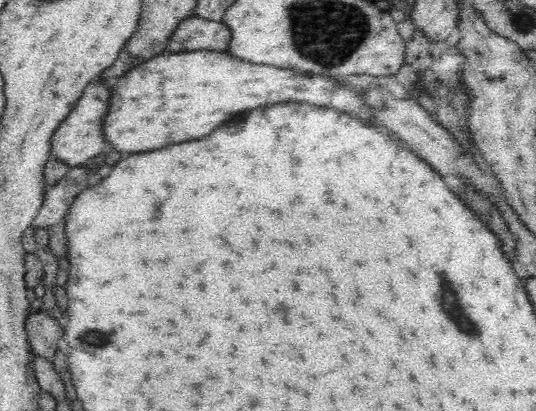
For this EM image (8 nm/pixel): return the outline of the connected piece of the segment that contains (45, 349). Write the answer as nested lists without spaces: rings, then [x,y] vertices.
[[[41,312],[30,315],[26,321],[27,337],[36,357],[51,360],[58,353],[58,341],[63,329],[57,324],[57,314]]]

